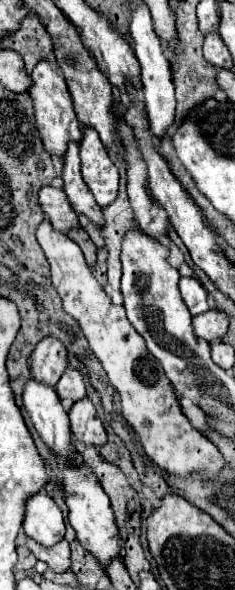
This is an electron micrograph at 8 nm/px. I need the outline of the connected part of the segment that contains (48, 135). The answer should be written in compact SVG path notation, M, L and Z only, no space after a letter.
M41 60L31 72L31 80L33 82L31 82L29 94L33 98L37 130L39 130L39 136L43 140L43 146L51 156L55 154L55 156L63 158L65 144L79 142L83 138L83 132L81 132L81 124L75 116L71 94L67 90L67 84L65 84L65 78L61 74L61 68L59 68L57 60Z

